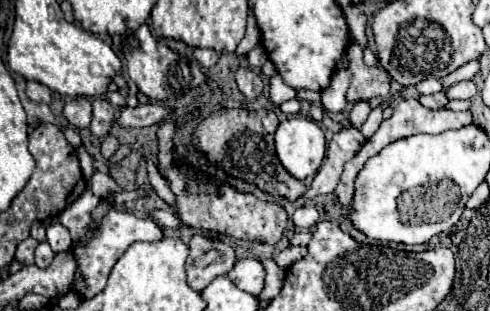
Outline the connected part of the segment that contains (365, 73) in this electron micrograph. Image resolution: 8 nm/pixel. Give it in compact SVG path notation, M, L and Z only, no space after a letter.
M354 42L348 46L348 60L350 60L348 70L352 76L352 82L346 92L346 100L350 104L360 102L360 100L368 102L370 98L376 98L376 96L388 98L388 94L390 94L388 74L382 68L366 66L362 62L362 48Z

